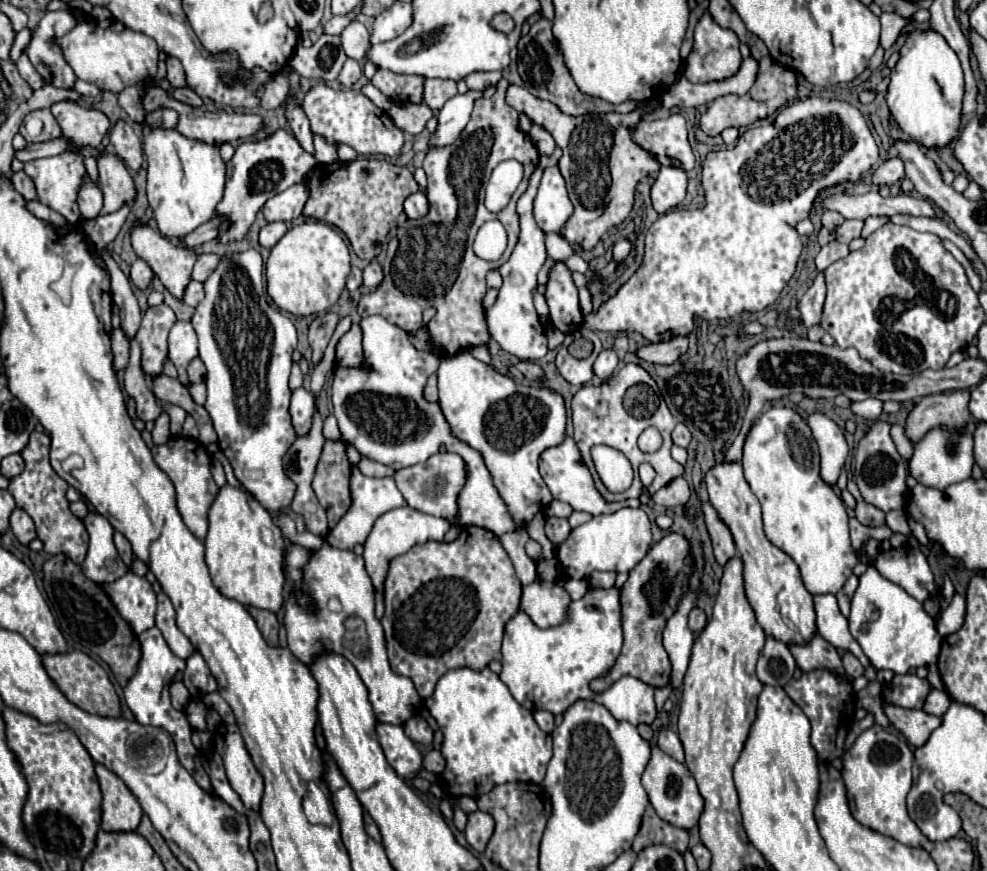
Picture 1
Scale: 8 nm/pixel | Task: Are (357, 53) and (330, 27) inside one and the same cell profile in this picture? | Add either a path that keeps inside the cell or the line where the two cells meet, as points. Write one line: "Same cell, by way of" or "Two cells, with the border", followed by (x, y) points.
Two cells, with the border (340, 35), (341, 32), (345, 30), (346, 25), (350, 24), (350, 21), (355, 21), (356, 19), (360, 18)

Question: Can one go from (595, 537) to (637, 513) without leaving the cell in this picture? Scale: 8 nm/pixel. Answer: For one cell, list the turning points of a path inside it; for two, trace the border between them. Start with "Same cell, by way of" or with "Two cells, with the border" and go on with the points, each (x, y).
Same cell, by way of (616, 524)

